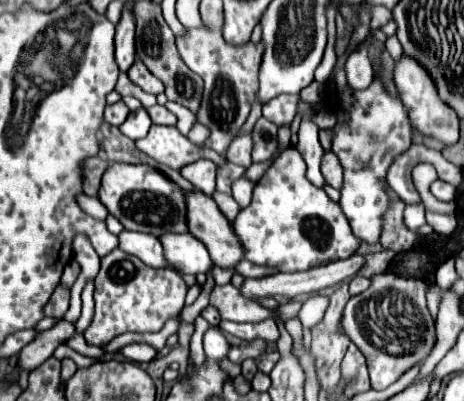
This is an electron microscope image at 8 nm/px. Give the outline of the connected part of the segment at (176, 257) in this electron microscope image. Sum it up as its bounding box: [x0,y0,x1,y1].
[160,233,214,273]

